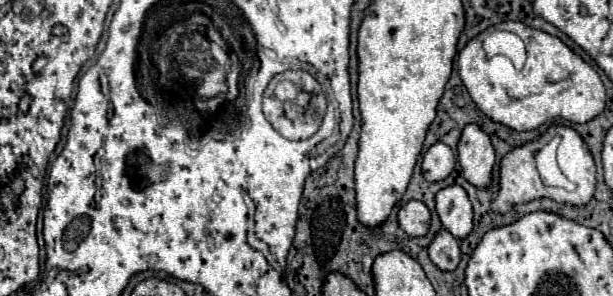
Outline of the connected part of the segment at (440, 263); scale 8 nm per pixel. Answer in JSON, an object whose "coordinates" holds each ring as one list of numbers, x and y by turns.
{"coordinates":[[441,229,435,233,431,245,429,245,429,259,439,267,439,269,455,269,457,263,461,261,461,253,459,253,459,243,457,239,447,231]]}

